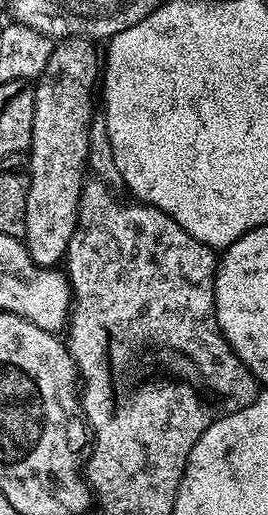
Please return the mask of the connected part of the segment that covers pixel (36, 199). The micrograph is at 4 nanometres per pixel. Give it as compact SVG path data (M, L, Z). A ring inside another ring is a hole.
M61 40L56 43L51 52L51 60L47 60L47 68L43 68L41 77L35 82L35 124L33 125L33 142L27 151L27 159L29 158L29 167L27 173L29 175L29 191L27 192L27 220L25 221L25 249L29 251L31 260L37 266L53 268L64 259L65 253L69 251L69 241L75 232L75 224L77 223L77 205L79 204L79 196L81 195L81 187L83 185L83 177L81 178L81 169L84 171L88 163L88 126L92 122L92 116L95 111L93 105L93 89L99 86L99 50L93 47L94 43L89 40Z

